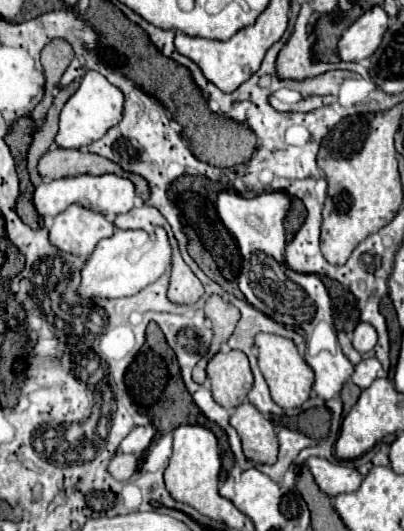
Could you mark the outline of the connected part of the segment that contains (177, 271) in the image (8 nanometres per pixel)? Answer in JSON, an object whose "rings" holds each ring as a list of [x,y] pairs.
{"rings":[[[169,234],[169,240],[173,244],[173,270],[171,270],[171,284],[169,284],[169,300],[179,302],[179,304],[193,304],[203,296],[203,284],[201,280],[193,274],[193,270],[183,262],[177,240],[173,234]]]}

